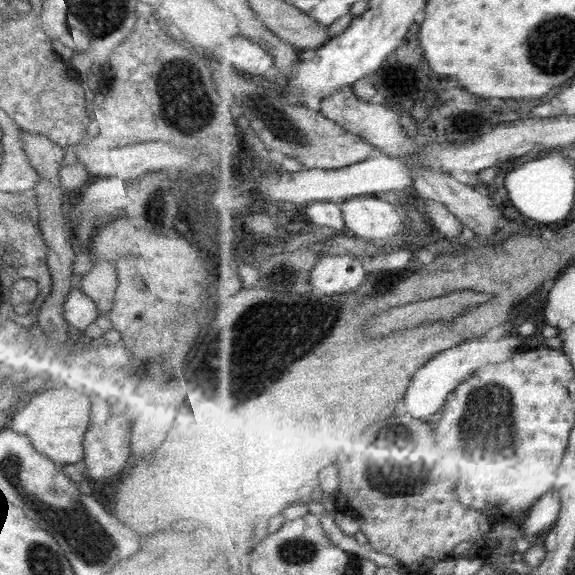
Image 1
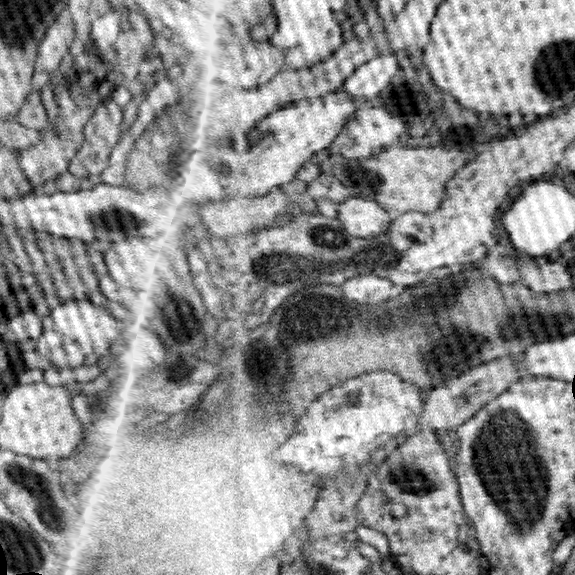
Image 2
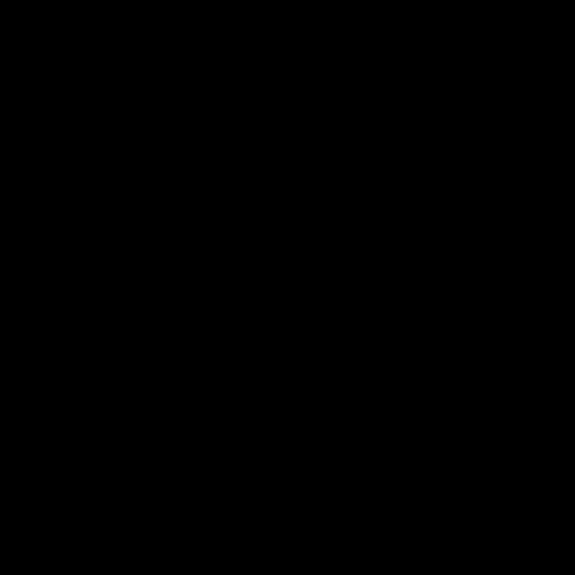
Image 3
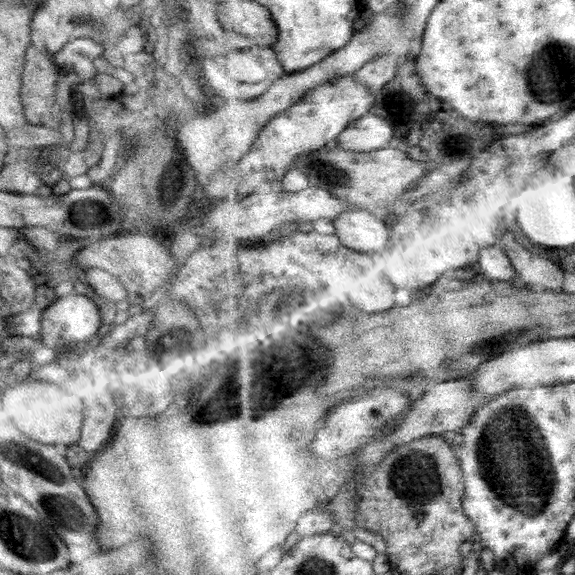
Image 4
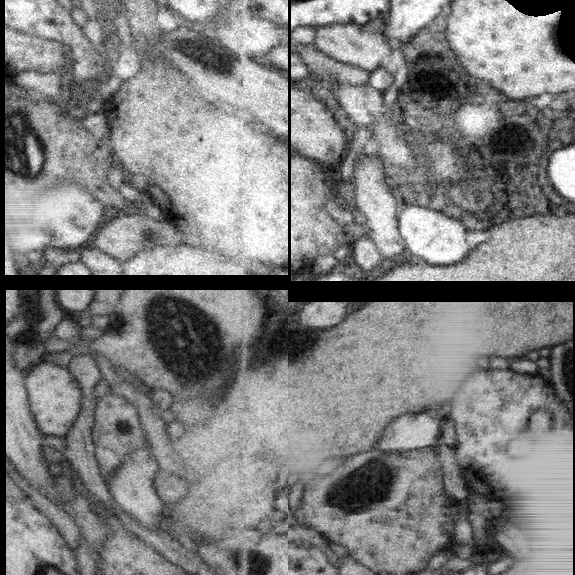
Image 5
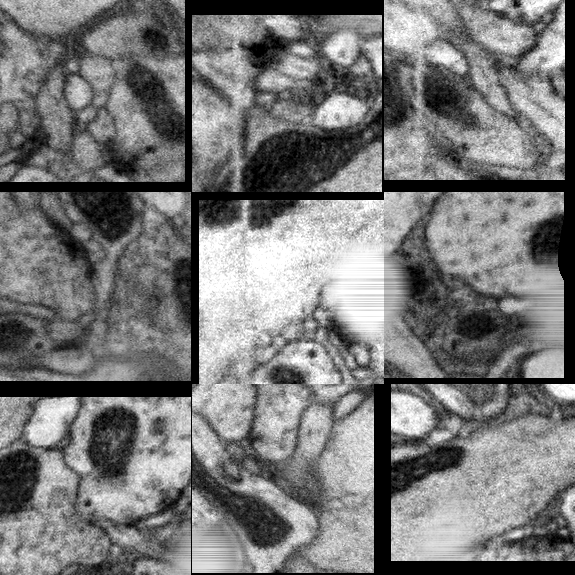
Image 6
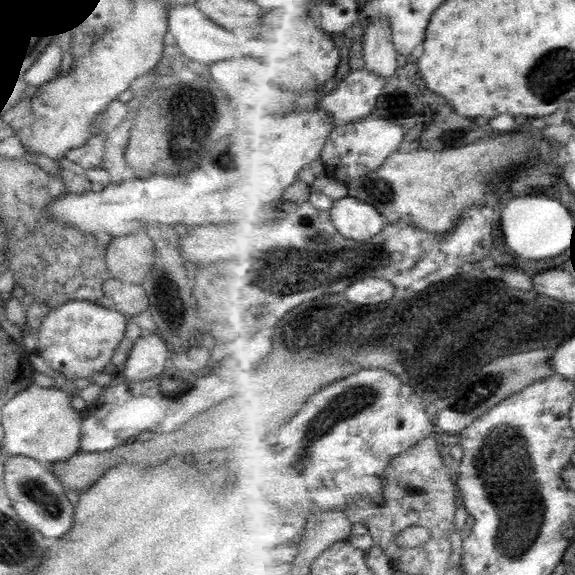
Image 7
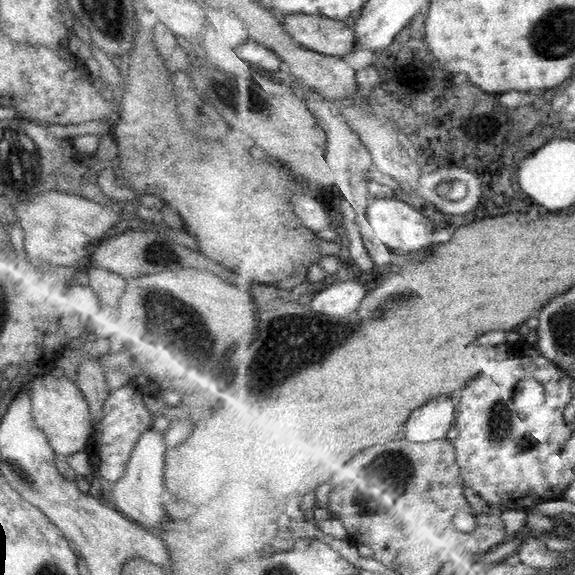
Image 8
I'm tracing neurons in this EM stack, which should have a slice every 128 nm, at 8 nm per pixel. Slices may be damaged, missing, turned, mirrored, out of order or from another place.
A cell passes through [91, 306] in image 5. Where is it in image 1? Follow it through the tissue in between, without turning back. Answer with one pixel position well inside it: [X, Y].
[99, 283]

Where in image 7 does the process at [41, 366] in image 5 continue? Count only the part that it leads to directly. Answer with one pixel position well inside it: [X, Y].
[39, 423]

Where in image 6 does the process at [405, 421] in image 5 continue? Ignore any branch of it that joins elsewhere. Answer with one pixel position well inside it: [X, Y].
[50, 425]

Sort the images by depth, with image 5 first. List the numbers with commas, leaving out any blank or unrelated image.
5, 8, 6, 1, 4, 2, 7

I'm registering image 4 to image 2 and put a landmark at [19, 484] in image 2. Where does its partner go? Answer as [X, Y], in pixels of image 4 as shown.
[29, 473]

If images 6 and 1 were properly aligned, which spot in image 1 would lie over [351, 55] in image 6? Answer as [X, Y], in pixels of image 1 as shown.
[339, 216]

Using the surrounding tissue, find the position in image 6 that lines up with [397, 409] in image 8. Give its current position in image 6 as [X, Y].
[8, 415]

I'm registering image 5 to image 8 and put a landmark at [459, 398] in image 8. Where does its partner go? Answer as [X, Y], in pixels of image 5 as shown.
[451, 405]

